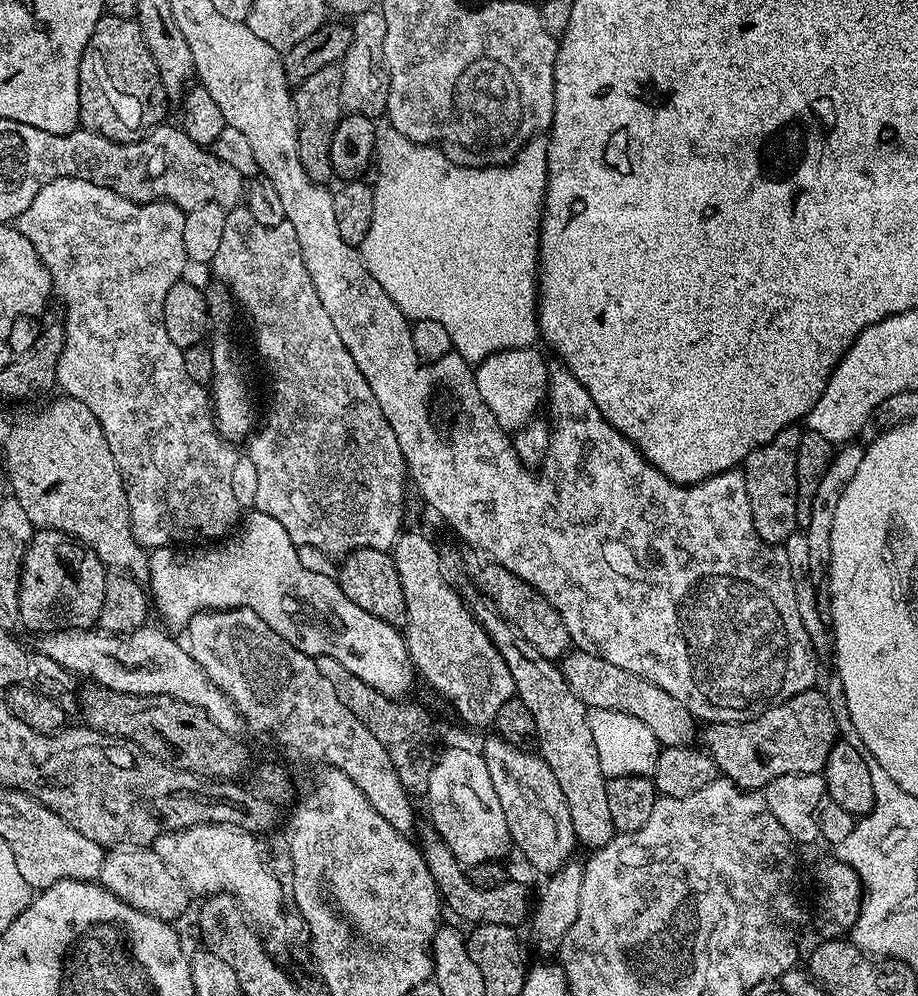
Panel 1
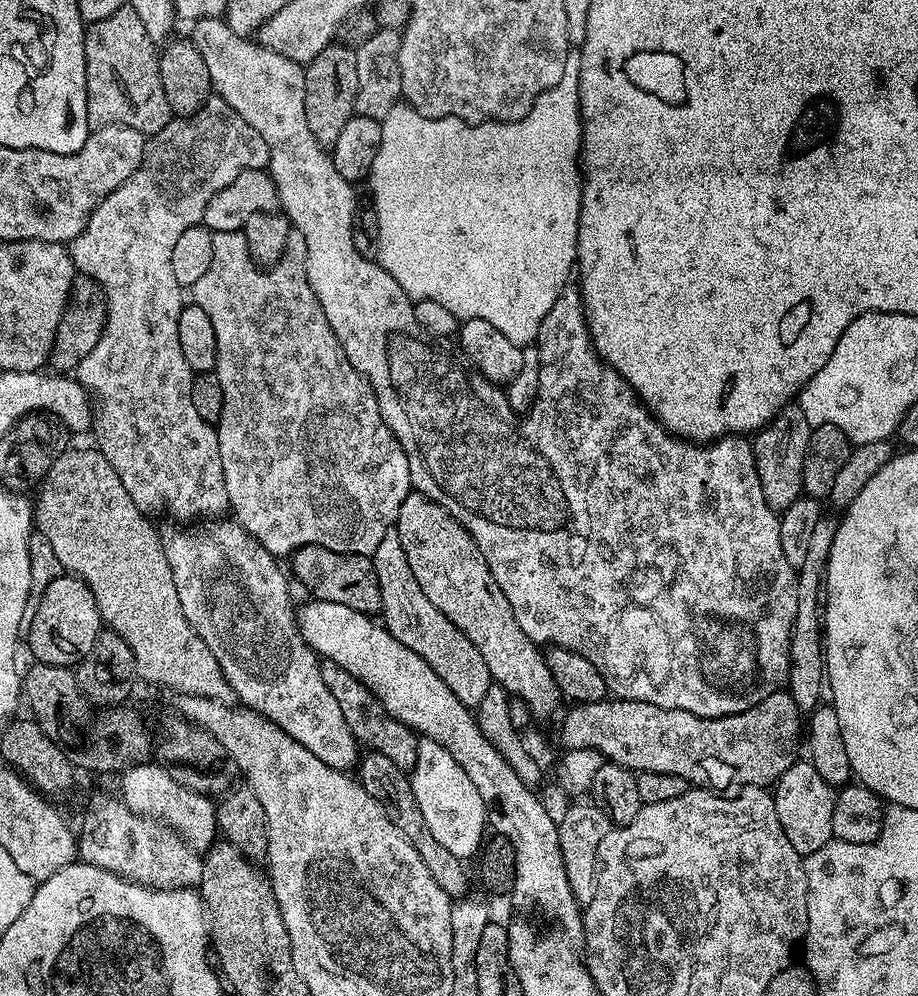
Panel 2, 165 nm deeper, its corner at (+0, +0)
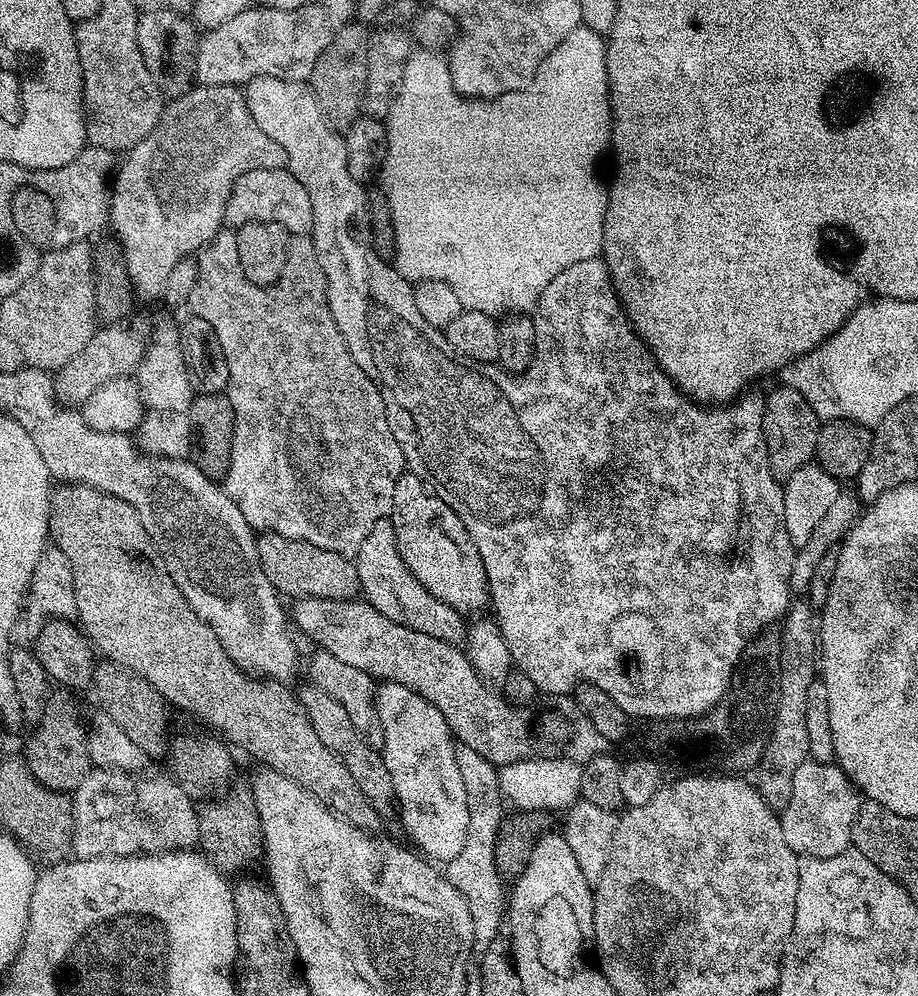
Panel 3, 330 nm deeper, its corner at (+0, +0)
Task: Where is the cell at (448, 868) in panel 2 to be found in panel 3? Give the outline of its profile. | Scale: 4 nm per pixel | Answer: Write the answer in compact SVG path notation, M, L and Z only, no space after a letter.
M311 682L305 684L304 689L299 689L298 695L318 738L322 738L322 746L326 746L326 750L334 752L336 757L344 763L346 770L350 770L350 774L358 782L362 794L370 802L377 817L384 818L391 812L393 815L396 791L394 790L394 782L390 778L390 770L386 770L383 755L364 739L361 732L354 730L354 722L350 722L350 717L342 707L342 702L330 698L330 694L326 694Z

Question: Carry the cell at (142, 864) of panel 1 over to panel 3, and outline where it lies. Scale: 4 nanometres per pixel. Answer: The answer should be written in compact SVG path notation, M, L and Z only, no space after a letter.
M107 766L97 767L89 771L88 777L74 789L74 803L72 813L76 829L72 839L72 852L81 860L95 860L97 858L111 858L114 856L143 856L145 854L159 854L162 852L187 852L195 849L200 843L200 813L197 805L182 790L182 786L177 782L176 777L171 774L165 776L140 776L144 774L133 774L123 770L113 770Z

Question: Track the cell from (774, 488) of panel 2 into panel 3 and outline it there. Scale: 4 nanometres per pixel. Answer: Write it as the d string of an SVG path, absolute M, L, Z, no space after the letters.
M787 386L779 387L764 396L764 437L770 470L777 480L783 482L802 465L813 463L822 421L814 414L810 402L798 394L798 390Z

